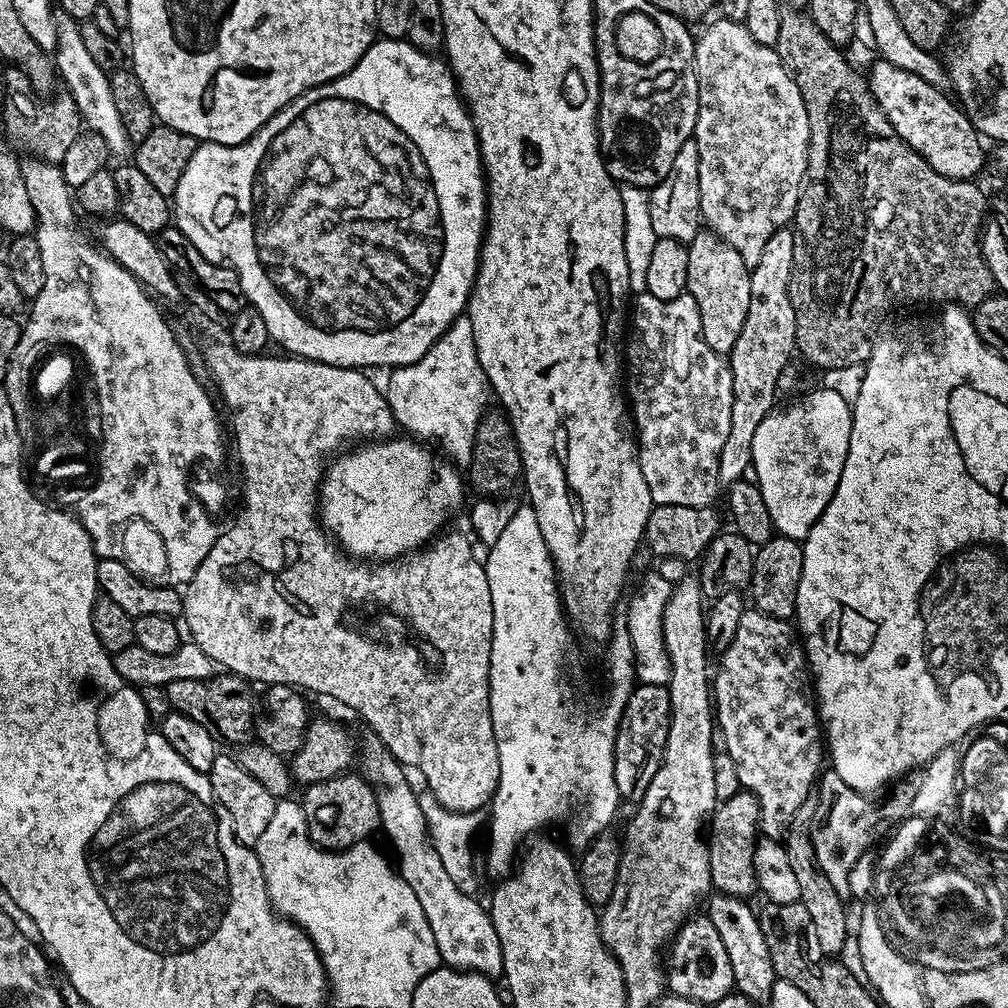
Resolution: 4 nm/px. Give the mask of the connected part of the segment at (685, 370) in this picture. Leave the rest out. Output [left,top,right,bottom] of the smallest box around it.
[626,290,731,505]

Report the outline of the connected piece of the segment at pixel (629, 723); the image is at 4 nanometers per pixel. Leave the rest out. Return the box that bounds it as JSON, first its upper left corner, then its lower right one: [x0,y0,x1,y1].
[614,683,670,802]

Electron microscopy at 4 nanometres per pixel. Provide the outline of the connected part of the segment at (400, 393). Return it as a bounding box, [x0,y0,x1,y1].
[386,314,490,466]

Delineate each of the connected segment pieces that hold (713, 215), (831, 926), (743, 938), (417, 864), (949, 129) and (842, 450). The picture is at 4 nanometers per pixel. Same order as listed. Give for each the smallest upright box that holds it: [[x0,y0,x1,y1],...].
[[694,18,810,270],[783,810,850,958],[706,895,777,1002],[358,734,504,978],[866,58,986,181],[751,386,852,542]]

